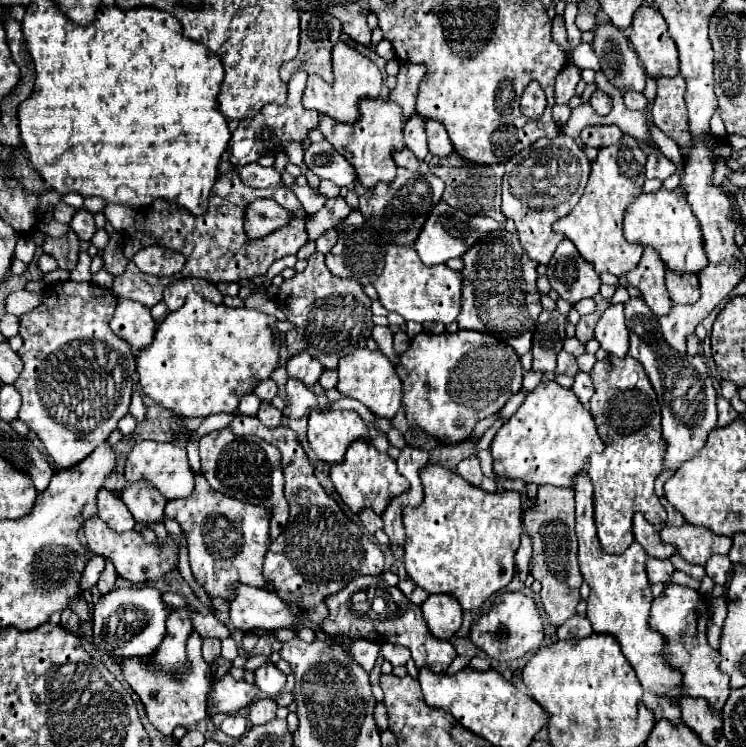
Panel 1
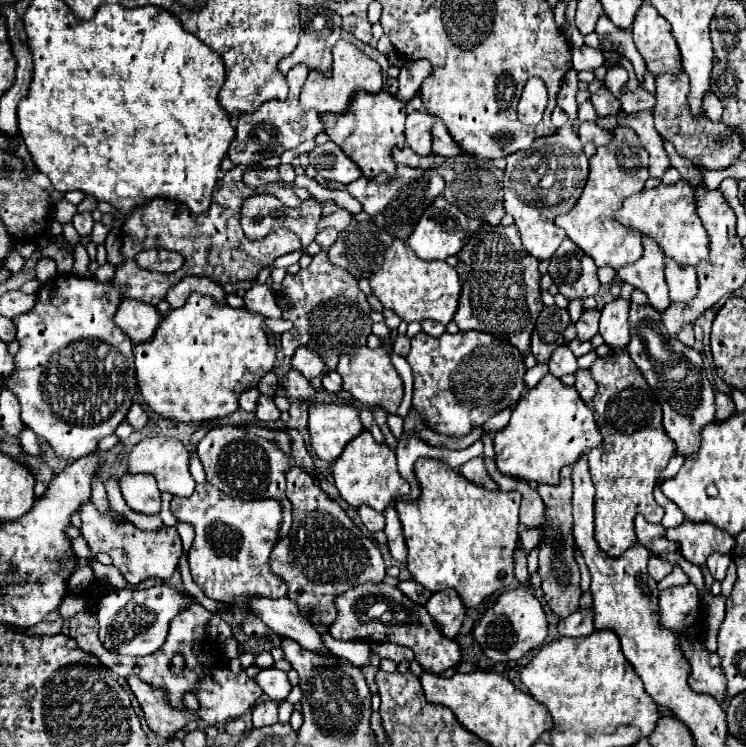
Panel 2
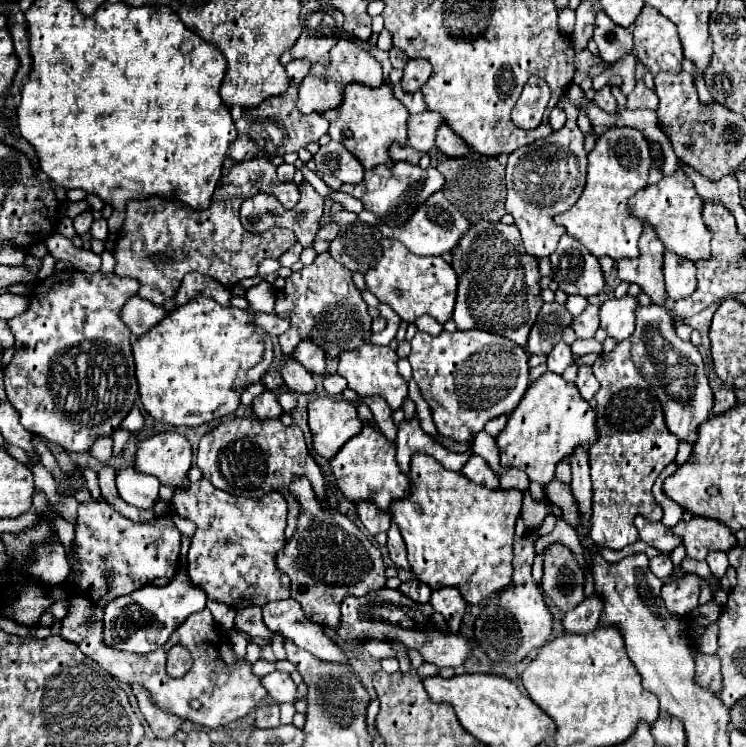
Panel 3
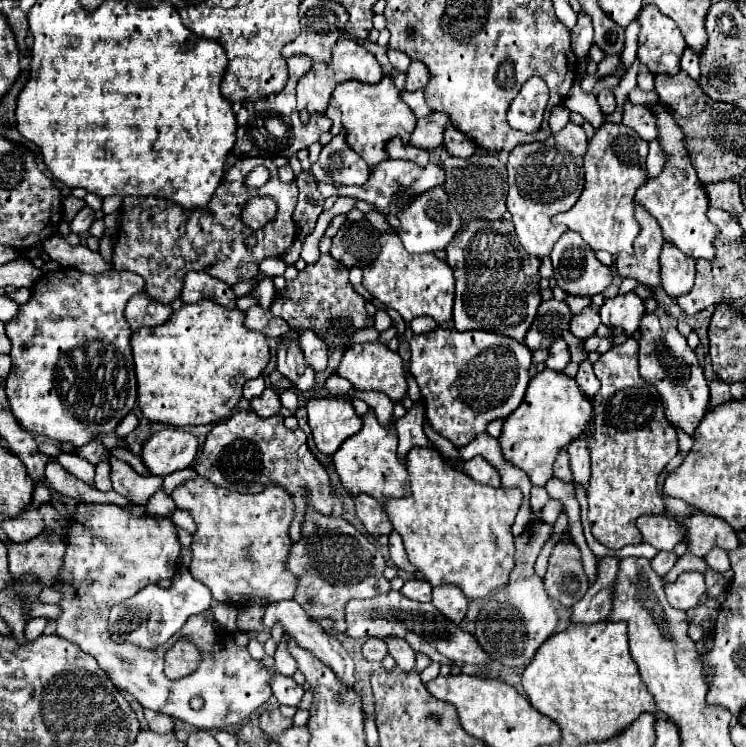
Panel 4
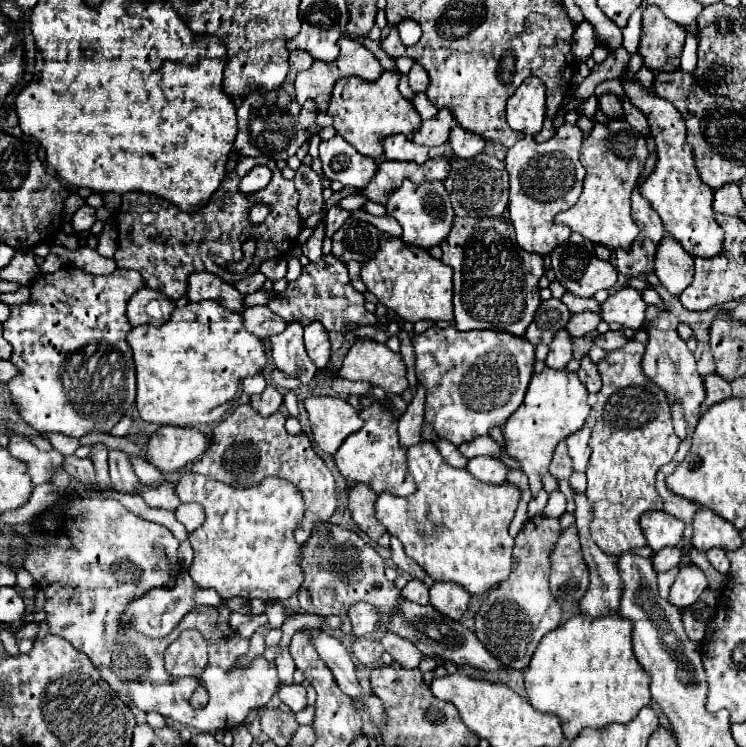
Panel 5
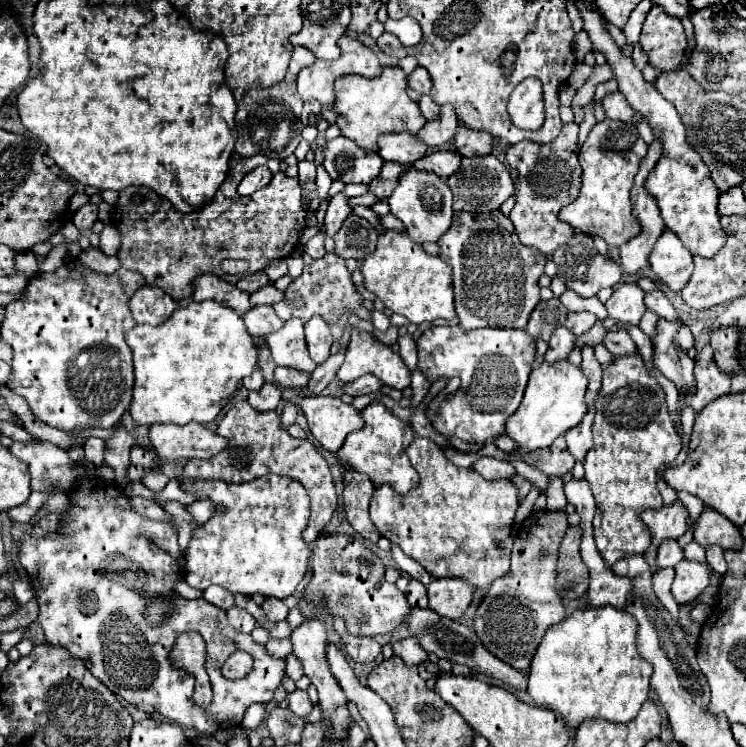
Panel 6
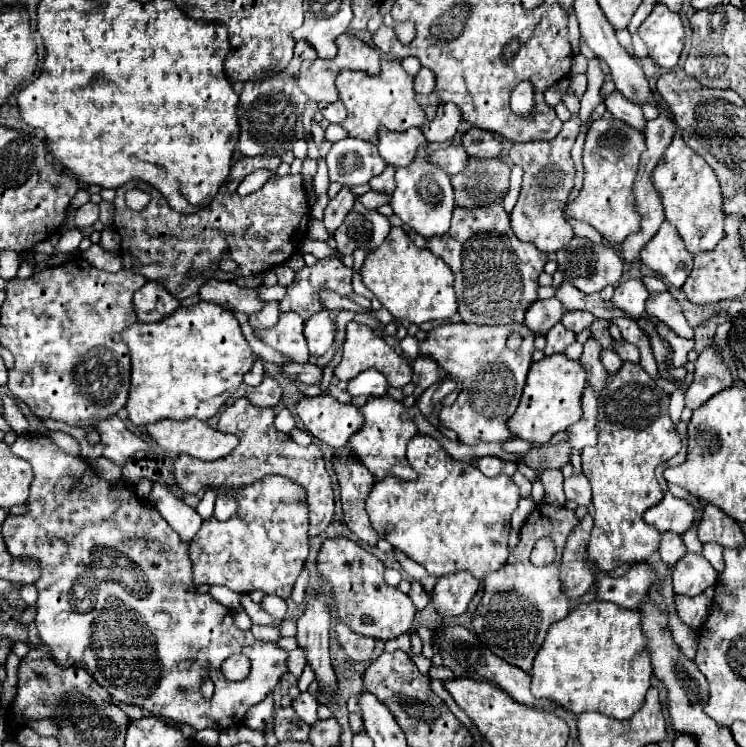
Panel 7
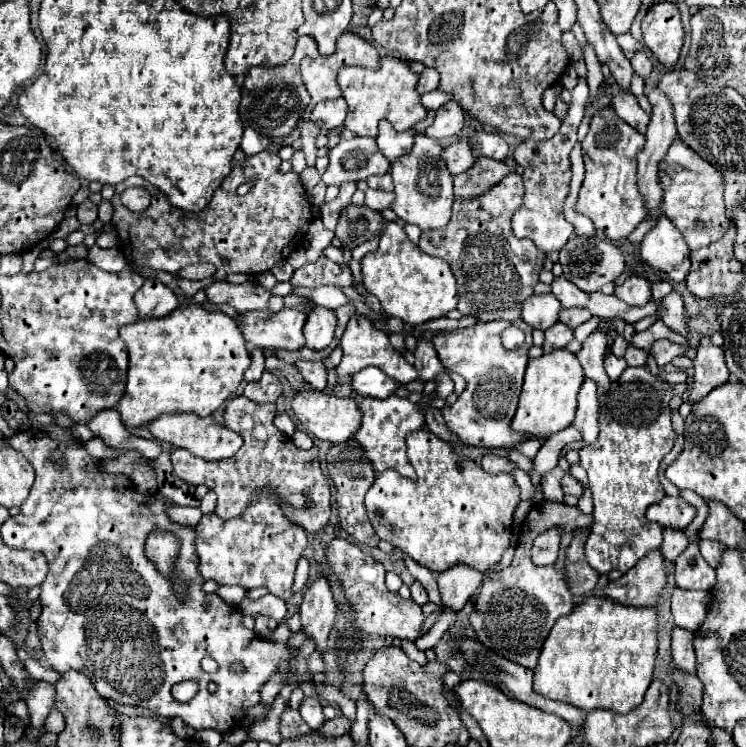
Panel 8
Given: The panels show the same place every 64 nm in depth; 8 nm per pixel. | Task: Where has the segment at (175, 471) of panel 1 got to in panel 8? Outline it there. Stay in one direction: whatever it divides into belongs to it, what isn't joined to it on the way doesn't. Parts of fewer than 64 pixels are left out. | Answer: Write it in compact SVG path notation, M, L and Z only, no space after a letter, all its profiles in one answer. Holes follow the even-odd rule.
M182 412L182 414L164 414L164 416L158 416L156 420L152 420L148 424L152 436L156 440L162 440L162 442L168 442L176 448L186 448L188 452L192 452L194 456L200 456L200 458L206 458L206 460L222 460L222 458L230 458L234 456L240 446L244 444L242 436L232 432L230 428L224 428L224 424L218 424L214 416L206 416L206 418L200 418L196 416L194 412Z

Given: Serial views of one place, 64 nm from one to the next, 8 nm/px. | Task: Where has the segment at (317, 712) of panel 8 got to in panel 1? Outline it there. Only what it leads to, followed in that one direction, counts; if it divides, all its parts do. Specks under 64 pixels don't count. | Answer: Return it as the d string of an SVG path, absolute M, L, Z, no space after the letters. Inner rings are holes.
M272 662L264 664L254 674L256 674L256 686L270 698L276 698L280 690L286 686L286 674L282 674Z

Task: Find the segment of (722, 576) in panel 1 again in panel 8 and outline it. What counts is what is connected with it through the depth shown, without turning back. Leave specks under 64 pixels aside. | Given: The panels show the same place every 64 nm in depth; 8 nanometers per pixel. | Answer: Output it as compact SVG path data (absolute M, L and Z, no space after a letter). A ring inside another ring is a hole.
M702 540L702 542L700 542L700 552L702 552L702 556L706 558L706 562L708 562L712 568L716 568L716 564L720 562L720 556L724 554L726 548L728 548L728 546L722 544L722 542L718 542L718 540Z

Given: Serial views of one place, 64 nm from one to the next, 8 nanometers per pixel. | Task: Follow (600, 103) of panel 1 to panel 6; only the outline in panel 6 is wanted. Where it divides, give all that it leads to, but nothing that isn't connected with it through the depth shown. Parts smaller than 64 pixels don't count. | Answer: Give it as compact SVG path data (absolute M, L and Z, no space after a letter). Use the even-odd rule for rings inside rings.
M612 92L602 100L602 106L606 110L606 116L612 120L620 120L620 122L634 122L636 110L624 100L624 96L620 92Z

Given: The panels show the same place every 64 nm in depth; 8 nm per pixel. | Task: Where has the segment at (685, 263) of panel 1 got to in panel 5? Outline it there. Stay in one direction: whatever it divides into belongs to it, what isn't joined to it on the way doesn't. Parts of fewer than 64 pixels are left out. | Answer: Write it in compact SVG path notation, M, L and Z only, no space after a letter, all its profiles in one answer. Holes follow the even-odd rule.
M628 70L620 76L624 94L630 98L630 102L648 118L648 126L652 132L652 138L656 140L656 150L658 150L658 162L654 172L644 180L640 186L640 192L652 208L658 212L658 216L664 222L664 228L670 236L674 236L688 254L700 256L700 258L712 258L722 250L724 244L724 232L720 224L714 218L712 202L714 202L714 190L706 186L700 178L700 172L694 164L694 152L692 146L686 144L686 126L668 100L656 96L654 90L646 88L640 84L636 76L628 78Z

